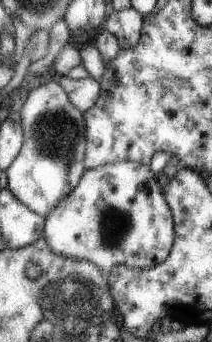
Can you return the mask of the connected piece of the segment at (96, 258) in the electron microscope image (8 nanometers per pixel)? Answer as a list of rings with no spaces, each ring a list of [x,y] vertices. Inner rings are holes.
[[[133,161],[86,169],[77,187],[45,217],[44,238],[62,257],[86,260],[103,272],[124,264],[135,270],[158,265],[173,245],[174,221],[154,173]]]

